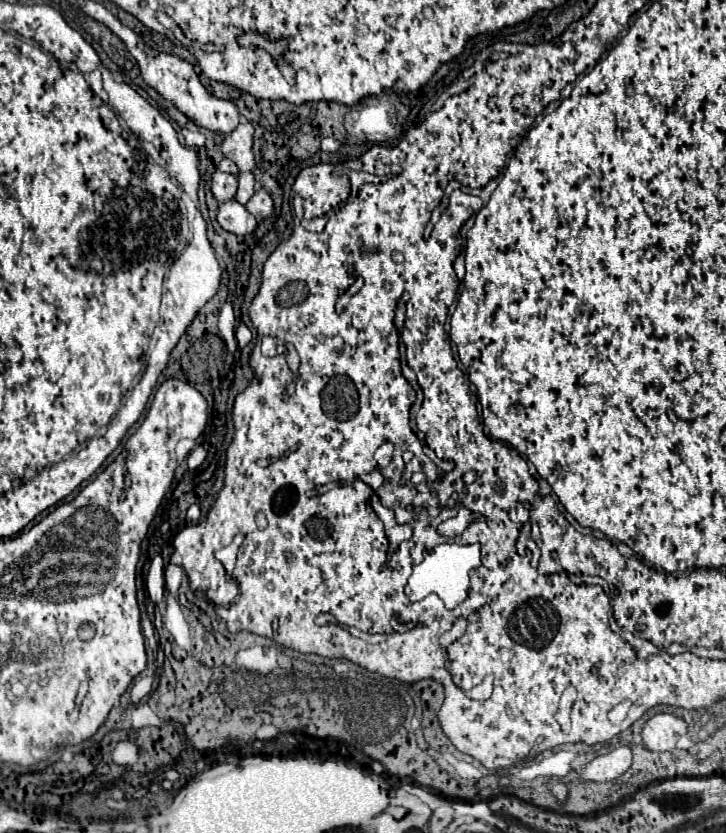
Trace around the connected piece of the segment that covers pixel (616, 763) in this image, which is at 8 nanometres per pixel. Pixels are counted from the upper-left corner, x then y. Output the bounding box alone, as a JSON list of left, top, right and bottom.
[578,746,632,782]

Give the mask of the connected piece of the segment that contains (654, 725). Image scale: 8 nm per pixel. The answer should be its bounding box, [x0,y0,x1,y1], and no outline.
[642,714,688,752]

